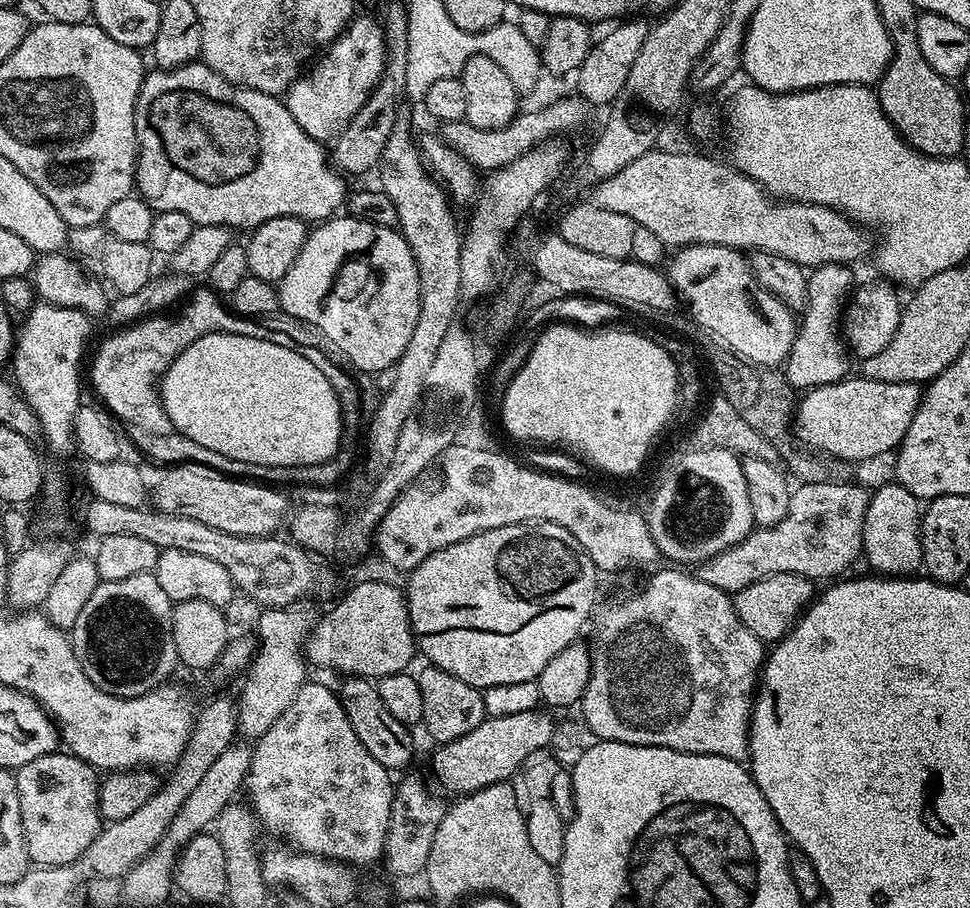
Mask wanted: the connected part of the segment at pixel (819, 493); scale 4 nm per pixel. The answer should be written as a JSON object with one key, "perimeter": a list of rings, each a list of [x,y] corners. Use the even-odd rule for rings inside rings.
{"perimeter":[[[859,482],[851,484],[801,483],[799,487],[800,489],[797,487],[792,493],[790,510],[786,510],[786,518],[782,518],[782,522],[769,528],[756,528],[749,536],[742,538],[742,542],[722,550],[722,554],[714,554],[714,558],[695,565],[695,576],[710,586],[718,586],[718,590],[735,594],[746,590],[746,586],[774,574],[798,574],[813,582],[819,582],[819,580],[828,582],[847,573],[844,571],[856,559],[859,561],[864,551],[862,526],[868,509],[869,489],[864,489]]]}

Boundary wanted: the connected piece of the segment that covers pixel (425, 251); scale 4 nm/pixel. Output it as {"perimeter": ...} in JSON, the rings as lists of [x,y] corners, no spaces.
{"perimeter":[[[404,114],[397,115],[394,130],[390,130],[386,150],[378,165],[379,172],[379,187],[390,198],[390,202],[394,202],[394,210],[398,210],[398,231],[410,246],[418,266],[420,313],[418,323],[414,326],[414,335],[406,350],[402,350],[402,358],[398,358],[395,364],[398,378],[394,386],[382,392],[380,408],[371,413],[372,421],[368,420],[366,424],[368,468],[373,474],[385,472],[390,466],[394,448],[398,446],[398,434],[402,426],[406,426],[406,418],[412,416],[420,405],[420,399],[424,397],[426,378],[434,357],[438,355],[438,346],[442,346],[446,330],[457,323],[456,311],[462,308],[462,228],[456,225],[456,216],[452,213],[453,205],[447,191],[430,175],[420,155],[417,137],[412,137],[412,124]]]}

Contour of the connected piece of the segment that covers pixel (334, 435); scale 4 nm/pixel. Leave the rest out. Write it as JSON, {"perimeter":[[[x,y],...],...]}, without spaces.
{"perimeter":[[[215,332],[198,338],[198,342],[190,342],[190,346],[186,346],[186,350],[182,350],[174,358],[173,364],[160,377],[158,389],[161,406],[165,408],[173,429],[179,435],[190,442],[198,442],[198,446],[207,446],[209,450],[214,450],[217,454],[226,454],[226,458],[234,458],[238,462],[254,462],[258,466],[297,468],[307,464],[326,462],[335,457],[340,448],[344,428],[343,410],[340,408],[338,394],[335,393],[329,378],[326,378],[309,358],[304,357],[300,350],[295,347],[278,346],[278,342],[265,338],[263,335],[243,336],[229,332]]]}

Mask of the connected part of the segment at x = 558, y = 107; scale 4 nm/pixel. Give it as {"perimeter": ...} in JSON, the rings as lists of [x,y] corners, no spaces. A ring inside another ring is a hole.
{"perimeter":[[[571,94],[565,100],[556,100],[537,112],[521,111],[505,128],[498,130],[478,130],[478,126],[470,126],[466,119],[450,122],[439,129],[438,135],[451,152],[456,153],[480,174],[491,174],[499,168],[510,166],[522,154],[540,144],[549,143],[553,138],[564,138],[567,132],[576,132],[588,120],[590,105],[579,94]]]}

